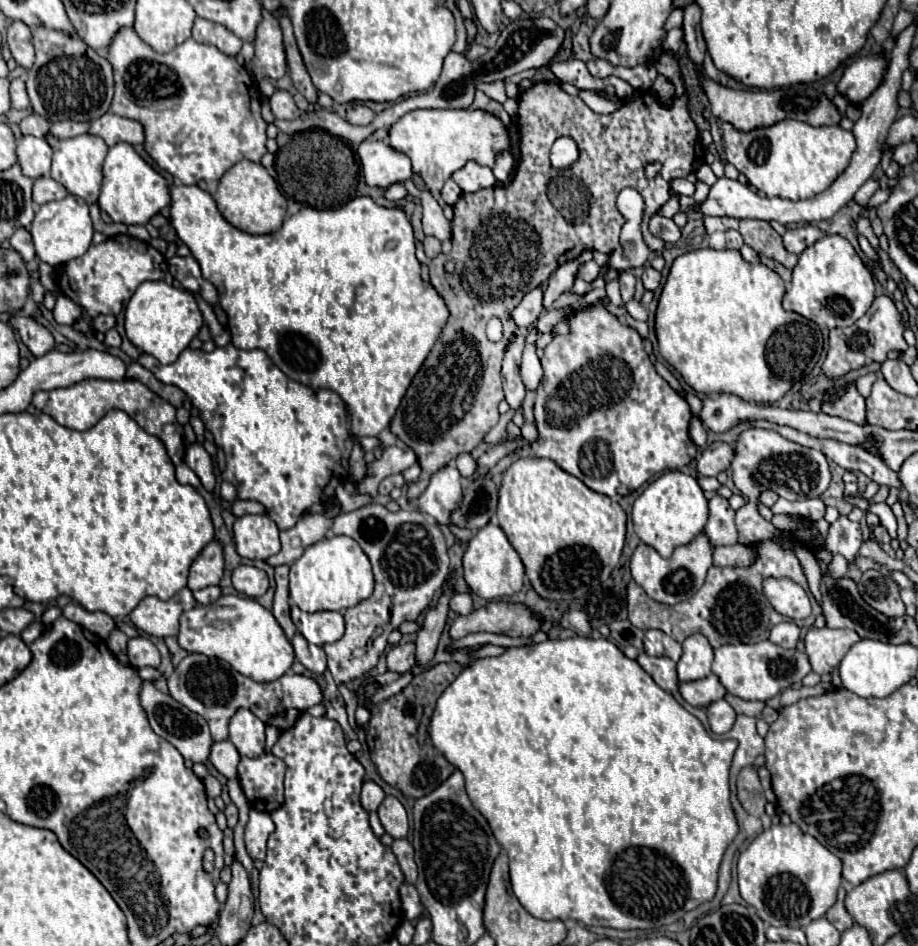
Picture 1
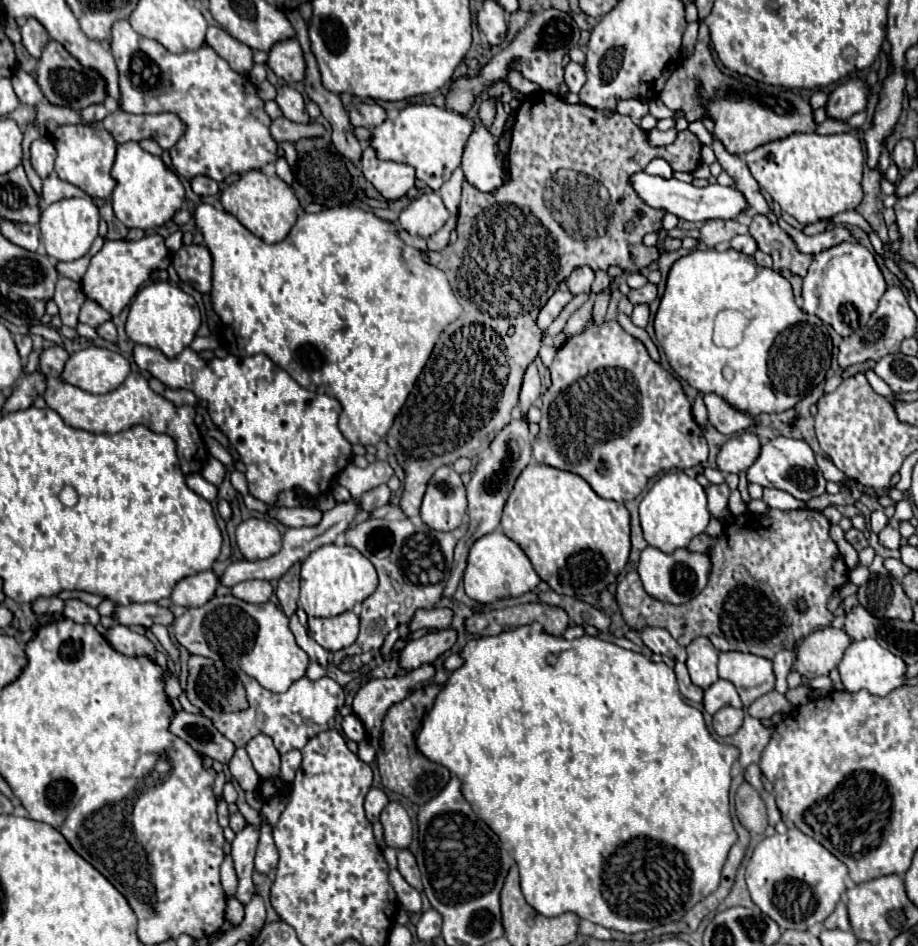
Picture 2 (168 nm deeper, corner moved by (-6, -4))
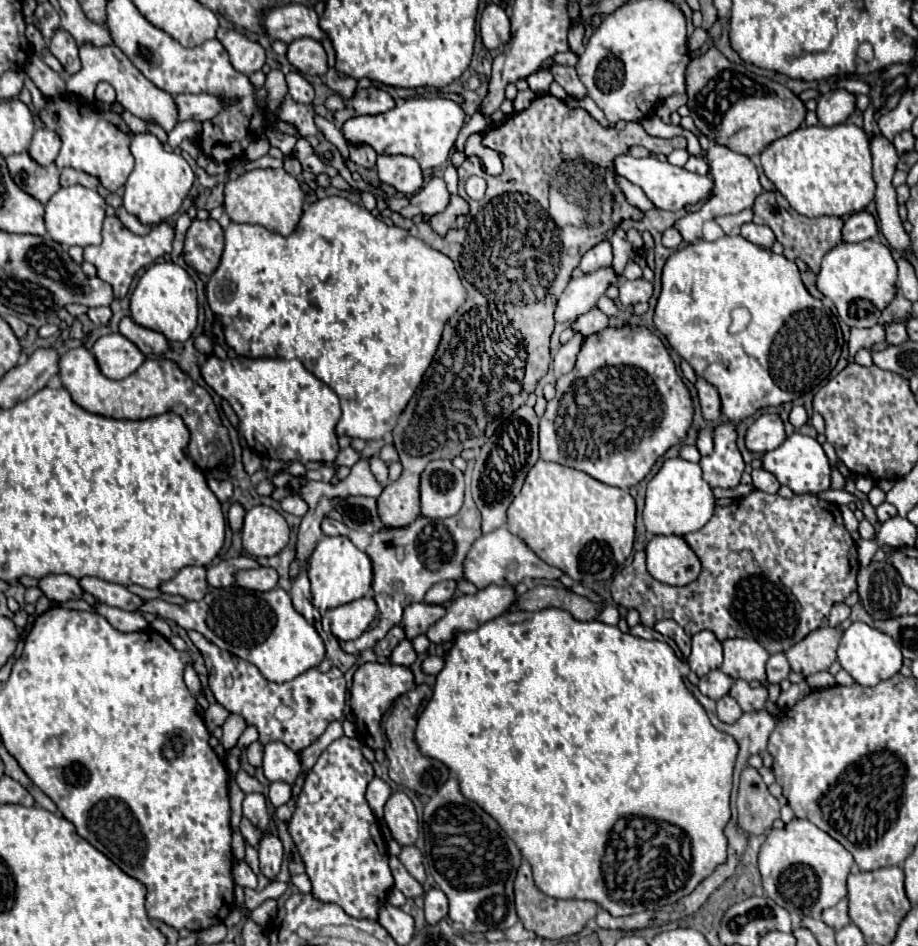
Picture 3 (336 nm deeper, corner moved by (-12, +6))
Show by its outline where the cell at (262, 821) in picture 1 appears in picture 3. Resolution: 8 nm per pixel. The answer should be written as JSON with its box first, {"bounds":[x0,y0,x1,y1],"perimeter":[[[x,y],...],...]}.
{"bounds":[258,834,284,880],"perimeter":[[[266,834],[266,838],[260,842],[258,856],[260,856],[260,872],[268,880],[274,880],[280,872],[280,864],[284,858],[284,848],[280,838],[274,834]]]}

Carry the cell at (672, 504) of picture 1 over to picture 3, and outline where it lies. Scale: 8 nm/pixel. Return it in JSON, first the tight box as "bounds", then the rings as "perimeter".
{"bounds":[644,458,714,536],"perimeter":[[[668,458],[662,468],[654,474],[646,488],[646,506],[644,506],[644,524],[650,534],[676,534],[684,536],[688,532],[700,530],[714,512],[714,494],[712,488],[704,482],[702,470],[698,464]]]}

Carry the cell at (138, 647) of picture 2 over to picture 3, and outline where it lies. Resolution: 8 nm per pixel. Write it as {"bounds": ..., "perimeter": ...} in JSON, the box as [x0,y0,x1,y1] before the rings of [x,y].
{"bounds":[94,602,148,632],"perimeter":[[[100,602],[94,604],[94,610],[100,616],[104,616],[120,632],[138,632],[138,630],[148,628],[148,622],[138,612],[128,612],[128,610],[122,610],[122,608],[112,608],[112,606],[106,606],[106,604],[100,604]]]}

